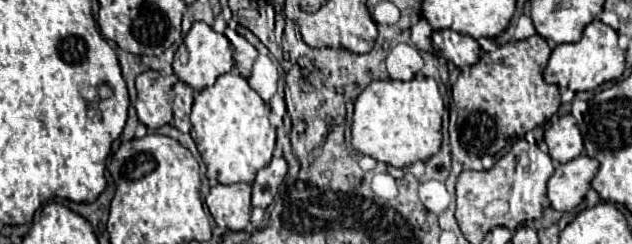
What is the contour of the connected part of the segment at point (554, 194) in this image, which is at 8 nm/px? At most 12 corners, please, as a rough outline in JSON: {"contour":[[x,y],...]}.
{"contour":[[581,154],[547,182],[559,212],[575,210],[599,162]]}

